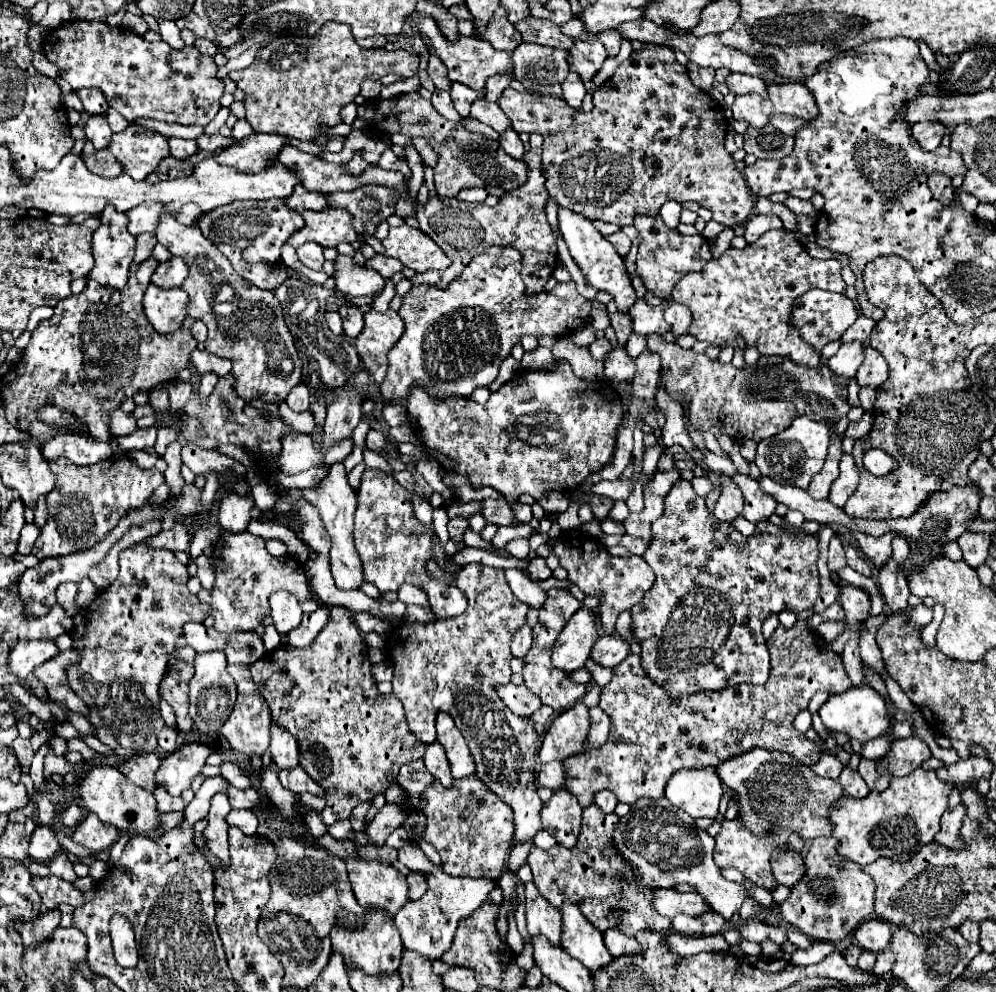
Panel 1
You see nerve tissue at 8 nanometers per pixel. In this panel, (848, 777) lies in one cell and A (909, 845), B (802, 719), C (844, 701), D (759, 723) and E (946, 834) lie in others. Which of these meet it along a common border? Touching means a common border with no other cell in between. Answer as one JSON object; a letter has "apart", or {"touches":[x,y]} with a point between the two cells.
{"A":{"touches":[857,798]},"B":"apart","C":"apart","D":"apart","E":"apart"}

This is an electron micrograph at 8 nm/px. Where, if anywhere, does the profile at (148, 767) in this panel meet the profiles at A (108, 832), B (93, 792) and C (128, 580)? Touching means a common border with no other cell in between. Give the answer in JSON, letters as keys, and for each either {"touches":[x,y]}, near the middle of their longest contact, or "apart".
{"A":"apart","B":{"touches":[131,780]},"C":{"touches":[139,754]}}

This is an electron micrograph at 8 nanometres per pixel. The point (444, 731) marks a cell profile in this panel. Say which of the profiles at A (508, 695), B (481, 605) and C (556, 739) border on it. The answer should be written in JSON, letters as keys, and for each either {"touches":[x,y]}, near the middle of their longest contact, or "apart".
{"A":"apart","B":{"touches":[464,739]},"C":"apart"}

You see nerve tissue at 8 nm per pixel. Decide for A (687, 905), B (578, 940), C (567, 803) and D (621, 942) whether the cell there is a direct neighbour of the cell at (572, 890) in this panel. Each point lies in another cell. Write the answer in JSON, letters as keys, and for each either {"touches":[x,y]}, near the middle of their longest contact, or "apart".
{"A":{"touches":[655,908]},"B":{"touches":[582,913]},"C":{"touches":[578,834]},"D":{"touches":[619,930]}}

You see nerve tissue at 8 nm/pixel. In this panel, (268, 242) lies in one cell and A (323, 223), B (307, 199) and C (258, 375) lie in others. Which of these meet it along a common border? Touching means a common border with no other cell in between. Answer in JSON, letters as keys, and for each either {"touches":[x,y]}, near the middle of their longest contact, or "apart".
{"A":{"touches":[300,228]},"B":{"touches":[288,206]},"C":{"touches":[203,234]}}

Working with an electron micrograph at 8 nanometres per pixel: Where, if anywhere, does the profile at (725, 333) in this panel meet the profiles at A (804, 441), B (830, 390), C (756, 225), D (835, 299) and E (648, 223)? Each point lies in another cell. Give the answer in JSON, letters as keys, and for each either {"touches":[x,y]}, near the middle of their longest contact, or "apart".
{"A":"apart","B":{"touches":[792,360]},"C":{"touches":[765,232]},"D":{"touches":[791,315]},"E":{"touches":[687,273]}}

